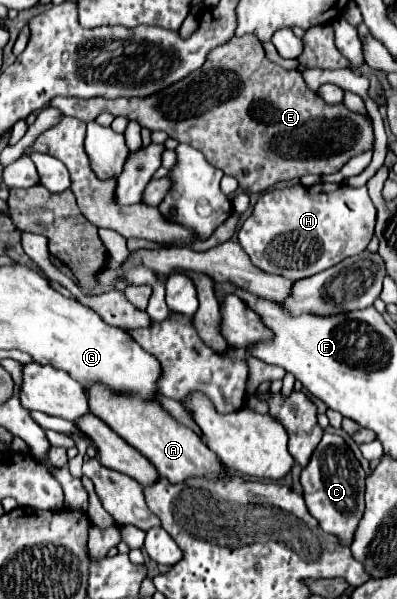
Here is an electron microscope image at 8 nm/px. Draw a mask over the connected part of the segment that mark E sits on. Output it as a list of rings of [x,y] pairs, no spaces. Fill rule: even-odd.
[[[250,34],[240,36],[240,38],[236,36],[236,38],[232,38],[226,46],[218,46],[216,50],[212,50],[212,52],[208,54],[206,64],[204,64],[200,70],[192,72],[192,74],[190,74],[188,78],[184,78],[182,82],[178,82],[178,84],[174,84],[174,86],[170,86],[170,88],[166,88],[166,90],[154,94],[154,96],[148,96],[148,98],[114,98],[114,100],[106,100],[106,98],[78,100],[78,98],[62,98],[62,96],[60,96],[60,98],[54,98],[52,106],[58,108],[58,110],[62,110],[66,116],[74,116],[74,118],[84,120],[84,122],[94,120],[94,118],[96,118],[98,114],[102,114],[102,112],[110,112],[112,116],[126,116],[128,120],[136,120],[136,122],[140,122],[144,128],[148,128],[148,130],[152,130],[152,132],[154,132],[154,130],[162,130],[162,132],[166,132],[170,138],[176,138],[178,142],[184,142],[184,144],[194,146],[196,150],[200,150],[212,166],[220,168],[226,176],[234,176],[234,178],[240,182],[240,188],[242,188],[244,192],[248,192],[248,194],[250,194],[250,192],[264,192],[266,188],[270,188],[270,186],[274,186],[274,184],[278,184],[278,182],[292,182],[292,180],[296,180],[296,178],[300,178],[300,176],[304,176],[304,174],[318,174],[318,176],[334,174],[334,172],[338,172],[350,158],[354,158],[354,156],[358,156],[358,154],[362,154],[362,152],[374,150],[374,128],[372,128],[372,120],[370,120],[368,116],[358,114],[358,112],[352,112],[352,110],[348,110],[344,104],[328,104],[328,102],[324,102],[316,92],[312,92],[312,90],[306,86],[306,82],[304,82],[304,78],[302,78],[300,72],[296,72],[296,70],[284,70],[284,68],[280,68],[278,64],[270,62],[270,60],[264,56],[264,48],[262,48],[260,40],[254,38],[254,36],[250,36]]]

